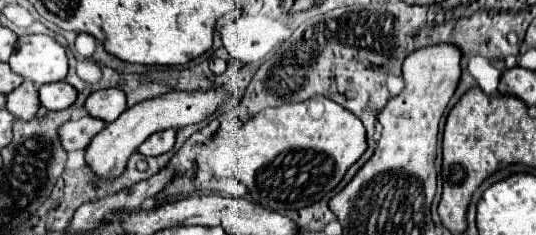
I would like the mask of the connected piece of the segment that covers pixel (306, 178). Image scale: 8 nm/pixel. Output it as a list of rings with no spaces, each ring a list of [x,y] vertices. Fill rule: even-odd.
[[[315,96],[307,102],[283,104],[281,108],[265,108],[245,126],[241,126],[229,140],[223,142],[213,154],[213,174],[217,178],[235,178],[249,188],[253,202],[275,210],[297,210],[315,204],[329,194],[367,150],[365,126],[347,108],[335,104],[325,96]]]

